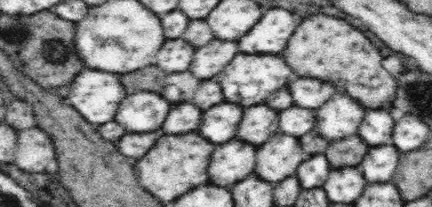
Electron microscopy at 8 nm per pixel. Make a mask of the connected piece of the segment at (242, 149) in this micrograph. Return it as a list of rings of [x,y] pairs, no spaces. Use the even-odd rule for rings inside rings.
[[[228,141],[224,145],[216,145],[208,175],[210,183],[218,187],[234,185],[254,173],[254,155],[256,149],[244,141]]]

